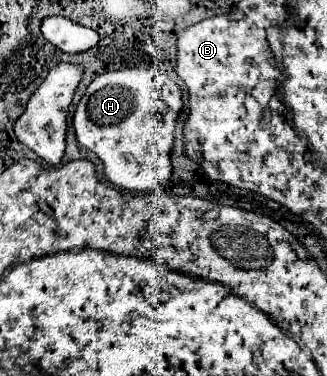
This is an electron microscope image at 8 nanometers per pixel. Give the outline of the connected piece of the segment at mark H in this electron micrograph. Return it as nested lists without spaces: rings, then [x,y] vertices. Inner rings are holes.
[[[122,69],[98,75],[86,89],[74,113],[74,131],[82,147],[90,149],[104,163],[104,173],[110,183],[128,191],[154,191],[168,183],[172,175],[170,147],[174,141],[176,117],[182,109],[180,87],[156,69]]]

